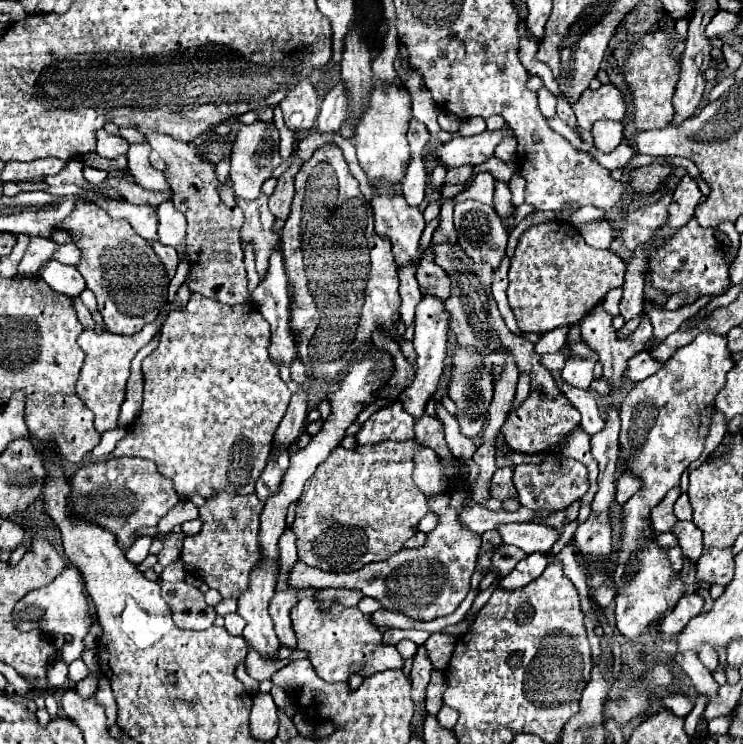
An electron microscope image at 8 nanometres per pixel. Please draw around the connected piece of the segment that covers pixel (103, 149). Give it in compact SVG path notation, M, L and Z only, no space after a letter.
M100 130L100 132L96 134L96 138L98 138L98 146L96 146L98 156L114 160L114 158L118 158L118 156L126 156L126 154L128 154L128 146L130 146L130 144L128 144L122 136L112 136L112 134Z

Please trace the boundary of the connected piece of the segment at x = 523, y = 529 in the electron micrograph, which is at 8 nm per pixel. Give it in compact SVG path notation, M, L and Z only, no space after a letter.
M532 522L500 524L496 530L500 532L504 544L512 544L512 546L524 550L526 554L550 552L552 544L560 536L556 528L542 526L542 524L532 524Z

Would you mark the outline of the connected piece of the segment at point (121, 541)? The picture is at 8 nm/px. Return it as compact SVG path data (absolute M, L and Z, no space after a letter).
M108 458L100 462L90 462L78 468L74 476L70 476L72 494L68 496L68 510L80 520L88 520L116 536L116 544L122 550L128 550L136 532L146 526L156 526L162 516L168 514L170 508L178 504L176 492L172 492L172 484L160 476L156 464L144 458Z

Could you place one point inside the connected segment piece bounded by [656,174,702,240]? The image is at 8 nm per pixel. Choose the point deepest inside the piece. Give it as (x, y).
(686, 195)

